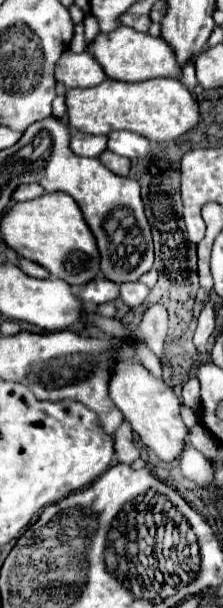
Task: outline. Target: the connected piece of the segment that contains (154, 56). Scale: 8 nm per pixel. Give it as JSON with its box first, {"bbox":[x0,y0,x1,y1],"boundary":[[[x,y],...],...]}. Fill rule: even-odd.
{"bbox":[88,27,180,81],"boundary":[[[116,27],[112,33],[104,35],[98,33],[98,37],[88,45],[88,53],[100,63],[106,77],[116,81],[148,81],[152,77],[178,77],[180,67],[174,59],[172,49],[164,43],[160,37],[152,37],[148,33],[138,33],[132,27]]]}

